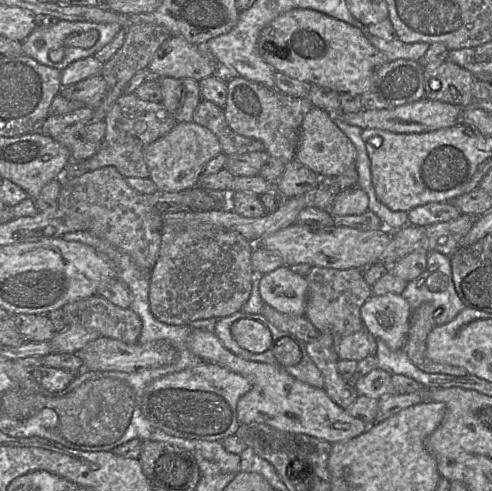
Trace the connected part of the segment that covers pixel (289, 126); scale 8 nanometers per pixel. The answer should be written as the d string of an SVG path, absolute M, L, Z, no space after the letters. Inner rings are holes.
M232 75L227 80L228 94L224 107L225 119L229 127L237 134L263 142L265 151L271 157L285 164L295 158L300 127L312 104L307 98L287 95L264 84Z

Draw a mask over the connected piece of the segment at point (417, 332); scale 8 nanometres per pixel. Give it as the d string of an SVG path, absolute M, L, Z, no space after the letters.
M428 302L422 303L412 313L405 351L411 362L426 373L465 376L468 373L464 368L434 362L426 354L427 337L432 329L436 327L436 318L441 313L441 308L436 308Z

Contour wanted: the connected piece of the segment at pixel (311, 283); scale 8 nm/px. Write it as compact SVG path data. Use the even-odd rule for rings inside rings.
M313 266L306 279L308 289L305 316L320 333L344 337L364 329L360 309L371 297L372 292L371 287L363 279L362 270Z

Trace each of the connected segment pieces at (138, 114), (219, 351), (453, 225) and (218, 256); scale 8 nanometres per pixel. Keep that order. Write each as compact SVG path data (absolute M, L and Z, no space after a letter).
M135 93L122 94L104 119L106 132L98 152L85 160L72 160L61 174L62 180L74 179L102 167L114 167L124 177L148 178L148 166L144 160L144 148L166 135L177 124L176 119L161 102L140 99Z
M194 329L187 339L187 347L203 362L223 366L251 381L252 388L237 403L240 424L267 424L280 431L306 434L331 444L351 440L369 427L332 401L324 389L303 383L272 364L248 361L235 355L214 332Z
M461 214L457 219L450 222L424 226L429 251L451 256L458 248L459 242L472 228L476 219L472 215Z
M163 225L158 260L151 270L150 310L161 322L189 325L196 320L223 318L241 310L252 288L251 256L254 245L239 232L222 228L193 229Z

